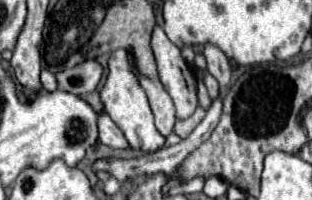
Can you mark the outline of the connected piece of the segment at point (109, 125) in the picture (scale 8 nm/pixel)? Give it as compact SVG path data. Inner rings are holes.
M98 111L98 143L104 143L112 149L128 149L122 131L104 111Z

